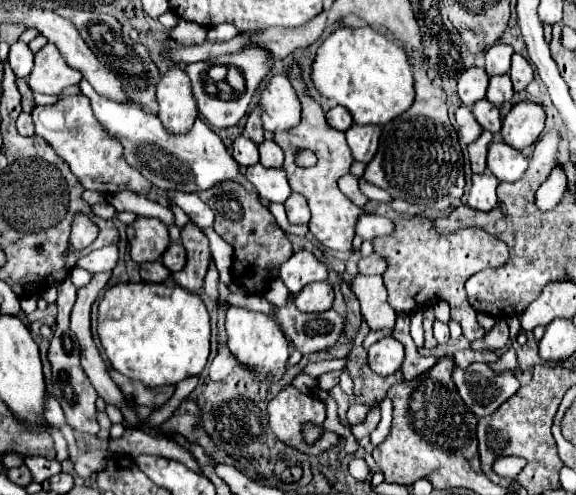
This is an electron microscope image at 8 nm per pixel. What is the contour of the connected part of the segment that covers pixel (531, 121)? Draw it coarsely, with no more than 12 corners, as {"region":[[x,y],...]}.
{"region":[[516,103],[502,121],[504,141],[526,151],[544,129],[544,109]]}

